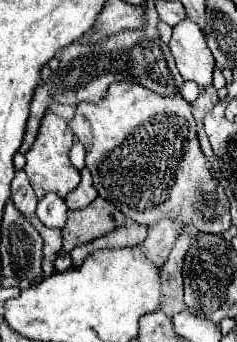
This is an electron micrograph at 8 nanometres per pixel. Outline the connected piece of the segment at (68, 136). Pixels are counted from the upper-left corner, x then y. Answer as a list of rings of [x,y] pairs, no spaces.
[[[47,111],[43,121],[41,121],[41,127],[39,127],[39,135],[35,139],[35,143],[31,145],[31,149],[25,153],[25,167],[23,171],[27,173],[29,181],[31,181],[31,187],[35,189],[35,195],[37,199],[43,199],[49,191],[57,193],[59,197],[65,199],[65,195],[69,191],[73,191],[79,181],[81,181],[81,175],[79,171],[71,165],[69,161],[69,149],[71,149],[71,143],[73,143],[73,133],[71,133],[71,127],[67,121],[63,121],[61,117],[57,117],[55,113]]]

